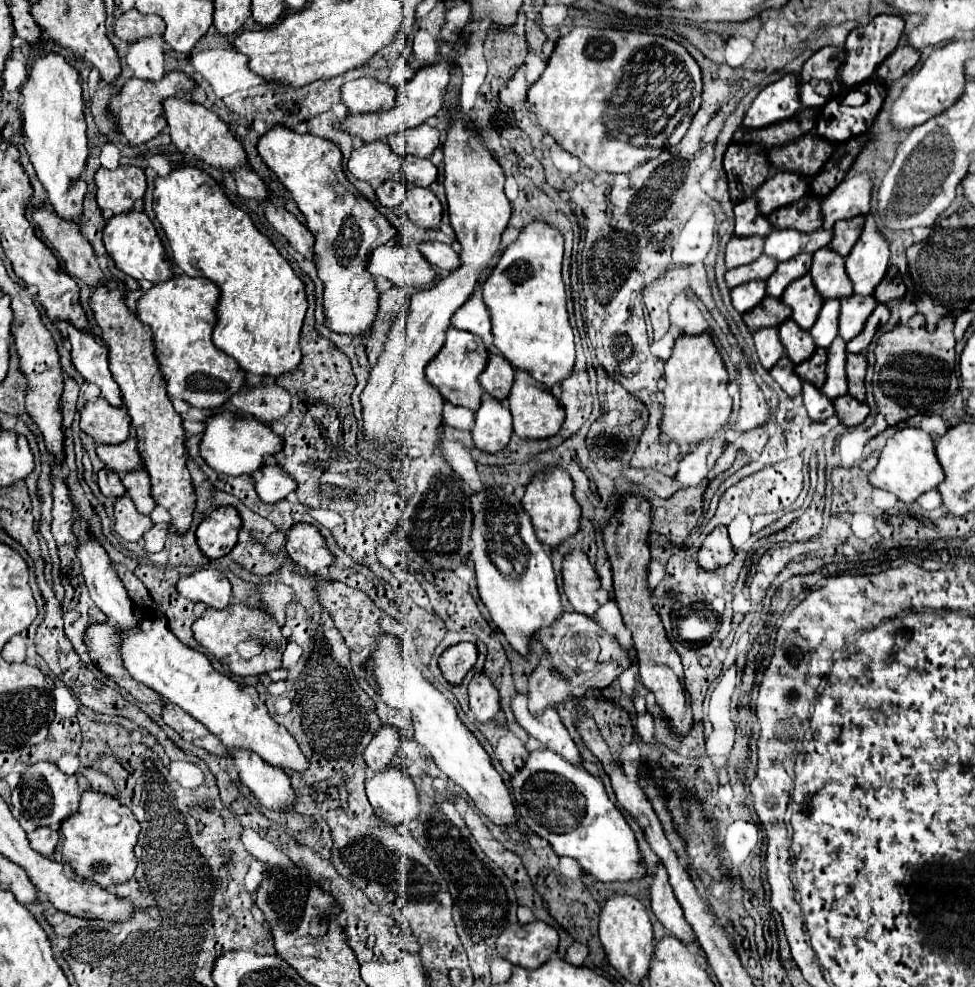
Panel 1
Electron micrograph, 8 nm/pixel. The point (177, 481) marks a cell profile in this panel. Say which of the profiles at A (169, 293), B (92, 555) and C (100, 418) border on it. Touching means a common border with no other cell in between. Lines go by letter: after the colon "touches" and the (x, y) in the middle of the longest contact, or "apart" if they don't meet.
A: touches (154, 353)
B: apart
C: touches (127, 413)

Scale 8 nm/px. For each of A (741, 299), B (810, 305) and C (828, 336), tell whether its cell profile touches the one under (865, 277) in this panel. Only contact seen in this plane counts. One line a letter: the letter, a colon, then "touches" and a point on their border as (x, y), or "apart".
A: apart
B: apart
C: apart

